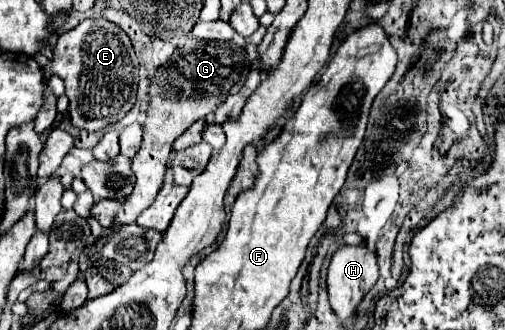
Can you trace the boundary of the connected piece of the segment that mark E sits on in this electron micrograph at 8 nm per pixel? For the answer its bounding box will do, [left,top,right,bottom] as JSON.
[51,17,139,131]

